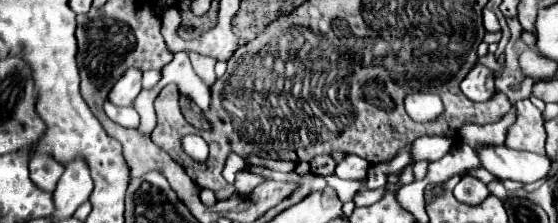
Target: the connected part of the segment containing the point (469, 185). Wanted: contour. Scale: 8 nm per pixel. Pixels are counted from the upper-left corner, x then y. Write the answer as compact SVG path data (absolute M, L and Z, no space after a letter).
M461 179L455 187L457 201L467 203L467 205L481 205L483 199L487 199L487 195L489 191L477 179Z

